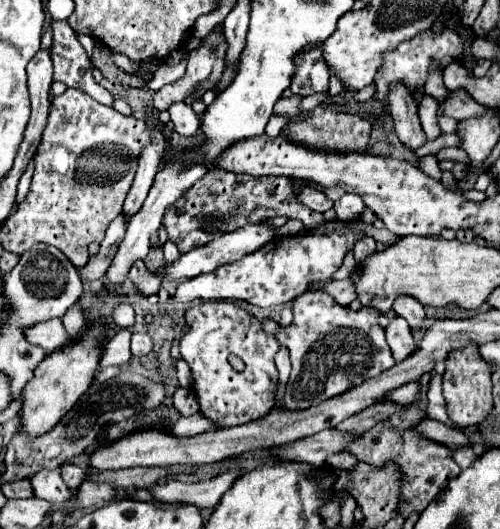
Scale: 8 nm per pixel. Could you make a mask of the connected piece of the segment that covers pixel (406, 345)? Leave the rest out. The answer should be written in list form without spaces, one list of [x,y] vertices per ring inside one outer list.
[[[400,316],[390,318],[390,324],[386,326],[386,340],[388,340],[388,346],[390,346],[396,362],[402,362],[416,350],[416,342],[412,338],[410,326]]]

